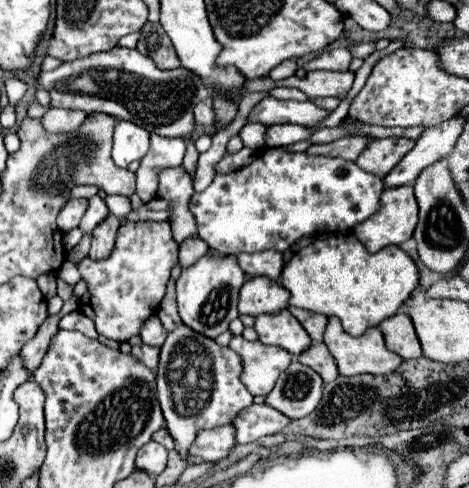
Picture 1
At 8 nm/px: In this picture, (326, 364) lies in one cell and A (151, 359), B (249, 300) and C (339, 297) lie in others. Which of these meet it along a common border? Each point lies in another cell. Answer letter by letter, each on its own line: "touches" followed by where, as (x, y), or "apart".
A: apart
B: apart
C: apart

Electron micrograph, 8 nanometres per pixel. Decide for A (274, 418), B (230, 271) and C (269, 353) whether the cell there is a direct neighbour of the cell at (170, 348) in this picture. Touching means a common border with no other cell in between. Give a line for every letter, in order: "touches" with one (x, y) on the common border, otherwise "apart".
A: touches (240, 411)
B: touches (197, 331)
C: touches (242, 370)

